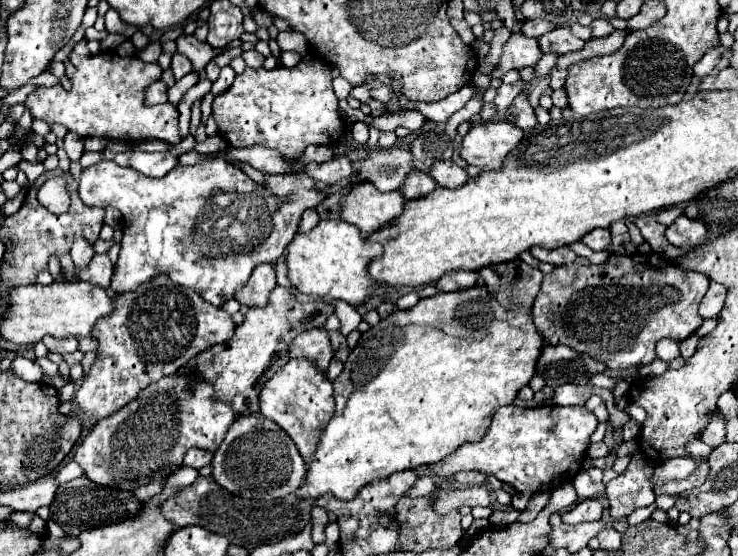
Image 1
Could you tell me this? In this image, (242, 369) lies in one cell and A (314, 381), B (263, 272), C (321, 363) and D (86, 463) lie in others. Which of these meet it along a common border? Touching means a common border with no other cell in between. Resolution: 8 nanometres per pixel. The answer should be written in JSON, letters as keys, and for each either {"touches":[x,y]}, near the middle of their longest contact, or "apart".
{"A":{"touches":[266,382]},"B":{"touches":[267,301]},"C":{"touches":[296,336]},"D":{"touches":[213,393]}}

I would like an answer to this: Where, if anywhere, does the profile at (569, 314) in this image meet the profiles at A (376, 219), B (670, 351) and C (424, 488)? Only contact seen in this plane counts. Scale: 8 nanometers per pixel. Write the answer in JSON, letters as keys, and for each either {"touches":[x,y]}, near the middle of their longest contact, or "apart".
{"A":"apart","B":{"touches":[659,340]},"C":"apart"}

